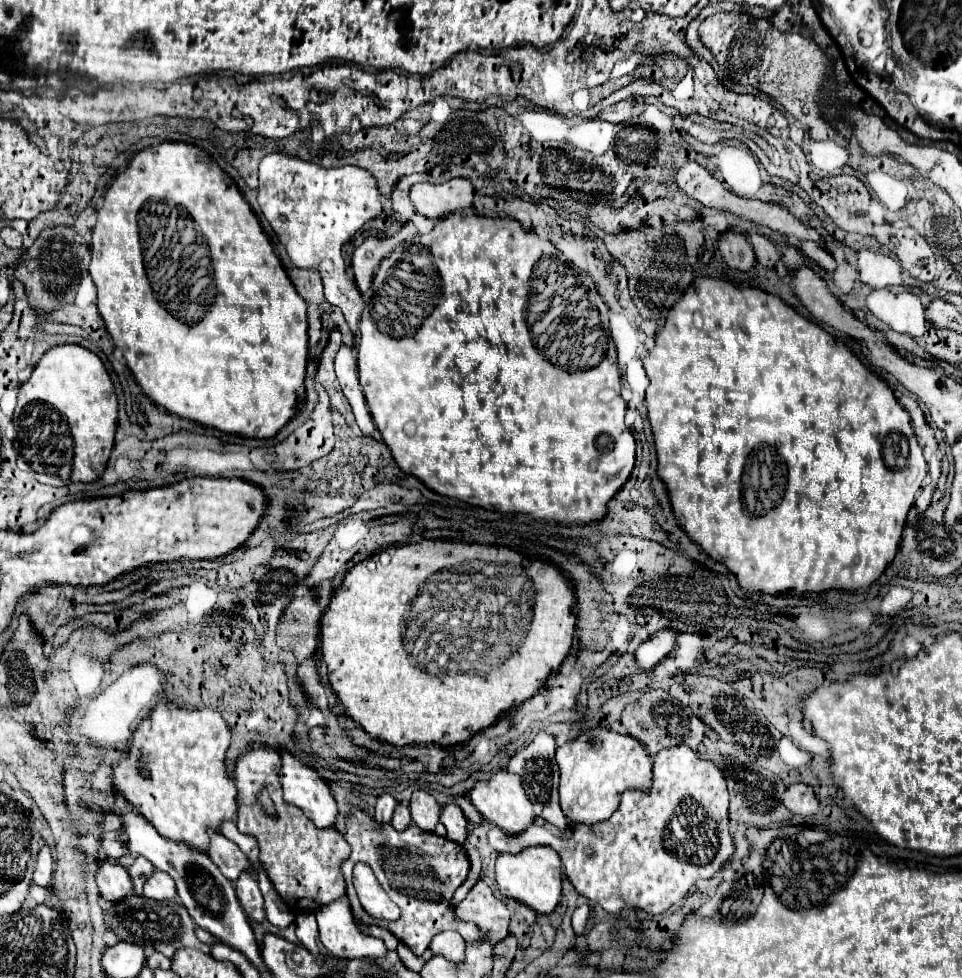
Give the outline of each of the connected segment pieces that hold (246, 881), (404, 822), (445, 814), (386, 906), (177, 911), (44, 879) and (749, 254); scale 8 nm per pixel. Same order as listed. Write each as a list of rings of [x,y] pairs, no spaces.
[[[245,872],[243,876],[239,876],[239,880],[235,882],[235,888],[237,888],[237,898],[241,900],[241,906],[245,908],[245,912],[253,920],[259,920],[259,922],[265,920],[264,899],[261,896],[257,880],[253,878],[253,874]]]
[[[397,804],[395,812],[393,812],[393,818],[391,818],[391,824],[393,824],[395,830],[405,830],[405,828],[411,824],[411,812],[409,812],[409,806]]]
[[[447,804],[441,810],[441,822],[445,824],[451,840],[455,840],[457,844],[465,842],[465,838],[467,838],[467,820],[465,820],[465,816],[463,816],[459,806]]]
[[[357,864],[353,869],[355,890],[363,908],[377,919],[396,921],[400,917],[400,909],[389,900],[385,890],[379,886],[375,874],[367,864]]]
[[[127,896],[125,900],[111,904],[111,912],[105,918],[105,924],[119,936],[119,940],[155,948],[155,950],[163,952],[167,958],[171,958],[177,948],[199,948],[201,952],[209,954],[209,946],[197,940],[197,936],[193,932],[195,930],[193,920],[177,898],[151,900],[145,896]]]
[[[41,846],[39,854],[37,854],[35,872],[33,872],[33,882],[39,884],[39,886],[49,886],[51,884],[51,876],[53,876],[51,850],[49,850],[49,846]]]
[[[733,230],[721,232],[719,234],[719,250],[721,250],[721,256],[727,262],[727,266],[741,270],[741,272],[751,270],[751,266],[755,262],[753,246],[749,244],[745,234],[739,234]]]

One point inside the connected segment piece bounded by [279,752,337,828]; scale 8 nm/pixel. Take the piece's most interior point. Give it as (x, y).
(302, 786)

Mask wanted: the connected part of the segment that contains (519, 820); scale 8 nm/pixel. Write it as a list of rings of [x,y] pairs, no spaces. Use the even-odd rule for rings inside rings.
[[[507,770],[495,772],[489,780],[477,780],[475,786],[473,786],[473,790],[469,792],[469,798],[471,798],[473,806],[481,812],[481,816],[487,822],[503,828],[507,834],[523,832],[533,822],[533,818],[535,818],[533,804],[529,802],[519,776],[517,774],[511,774]]]

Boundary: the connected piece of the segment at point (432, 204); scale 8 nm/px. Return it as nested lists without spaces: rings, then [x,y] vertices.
[[[451,178],[443,184],[413,184],[411,202],[427,218],[441,218],[449,212],[473,206],[473,186],[467,178]]]

